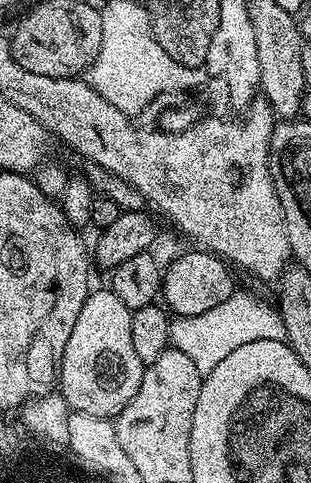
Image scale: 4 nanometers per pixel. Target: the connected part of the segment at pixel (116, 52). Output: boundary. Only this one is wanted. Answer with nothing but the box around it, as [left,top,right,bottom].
[89,18,204,117]

